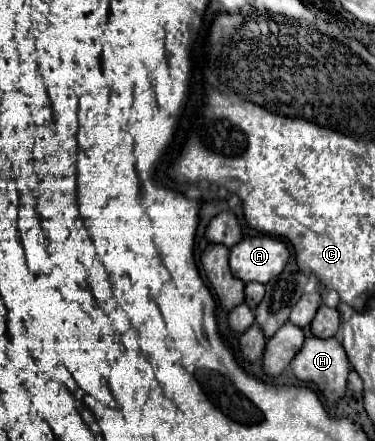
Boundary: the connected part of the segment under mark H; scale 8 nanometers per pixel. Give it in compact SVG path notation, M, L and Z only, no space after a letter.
M309 336L303 344L303 348L299 350L299 354L295 356L295 360L291 362L293 374L303 380L303 382L315 382L319 386L319 390L325 394L329 404L335 404L343 394L345 394L345 386L347 386L347 374L349 374L349 358L341 346L341 342L337 338L315 338Z

